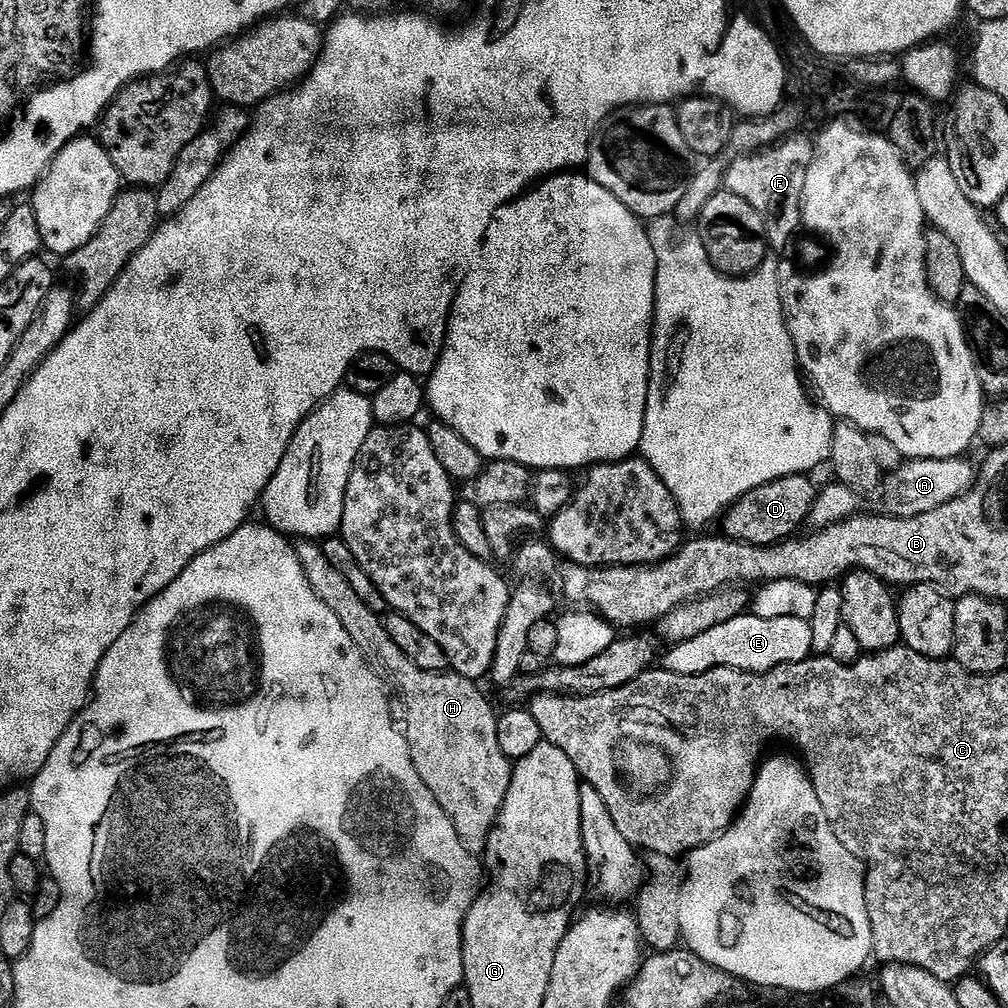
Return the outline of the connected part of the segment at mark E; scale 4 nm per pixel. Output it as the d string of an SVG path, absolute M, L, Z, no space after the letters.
M741 614L730 618L730 622L722 622L722 626L714 626L698 634L698 638L690 638L681 644L673 644L667 651L668 653L665 656L663 653L662 656L663 671L673 672L679 676L697 676L715 668L733 668L743 672L769 672L783 664L802 662L813 655L812 631L807 620L802 618L762 618L751 614Z

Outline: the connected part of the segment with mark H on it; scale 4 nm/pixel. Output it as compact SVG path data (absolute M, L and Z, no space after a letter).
M300 540L295 545L298 562L302 562L302 570L306 570L306 578L310 586L314 586L314 594L334 610L338 622L342 622L346 634L354 638L354 646L364 655L372 673L380 679L384 693L388 696L388 705L392 711L392 721L395 722L400 733L406 738L410 758L414 762L414 770L418 770L418 778L426 782L432 797L446 810L450 822L458 830L458 838L462 838L462 846L473 856L480 858L488 851L488 839L493 828L500 819L502 802L506 798L506 790L510 790L510 778L514 767L513 761L502 754L502 746L498 746L498 726L496 725L497 709L492 709L492 704L479 692L477 685L471 680L451 670L443 672L427 672L418 670L398 645L386 634L381 613L370 610L358 598L357 592L342 578L342 573L326 559L323 547L315 540Z

